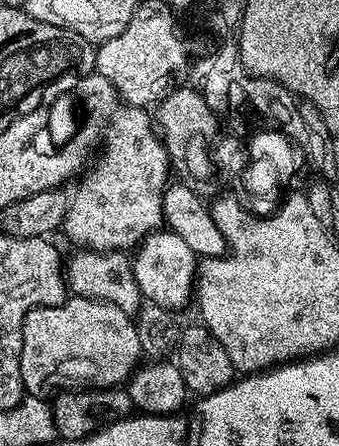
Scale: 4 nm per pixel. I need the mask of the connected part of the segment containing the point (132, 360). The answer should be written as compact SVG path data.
M69 296L61 305L41 305L24 316L22 323L22 383L29 394L36 395L39 389L48 389L51 385L64 387L69 381L72 387L91 387L93 390L111 389L123 386L134 370L141 364L142 346L136 330L136 322L122 307L99 297Z

